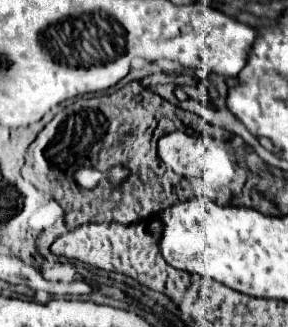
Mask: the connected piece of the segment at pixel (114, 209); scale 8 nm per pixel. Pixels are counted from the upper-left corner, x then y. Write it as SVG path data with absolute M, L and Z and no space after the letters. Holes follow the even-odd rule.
M131 81L125 87L121 87L119 91L115 91L113 95L103 95L97 99L79 99L73 105L65 107L61 113L55 115L55 119L51 123L47 123L43 127L43 131L35 137L35 141L29 145L27 149L27 157L25 157L25 165L21 169L22 177L27 180L39 193L41 193L41 209L62 209L60 217L57 219L65 219L70 221L69 227L75 229L83 223L109 223L109 221L117 221L123 225L129 223L137 223L143 221L145 217L159 213L179 201L187 201L191 199L191 189L181 189L181 179L179 175L175 175L171 169L167 169L159 157L157 157L157 141L159 137L171 133L179 121L187 119L189 115L181 109L177 109L175 105L165 101L163 107L163 97L159 97L157 93L145 89L139 81ZM111 165L123 165L129 169L129 175L125 177L125 183L113 185L107 179L101 179L97 183L97 187L93 189L81 189L75 179L73 173L81 167L95 167L99 171L109 171Z

